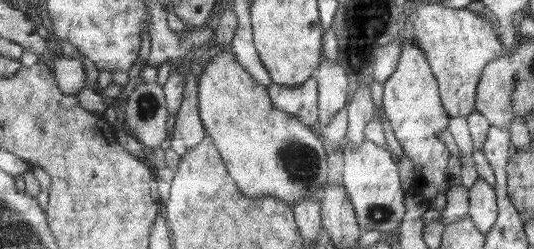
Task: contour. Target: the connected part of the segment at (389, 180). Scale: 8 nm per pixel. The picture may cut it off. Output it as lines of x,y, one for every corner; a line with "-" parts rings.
365,139
360,144
359,150
354,146
343,147
344,158
344,182
351,194
351,201
357,209
359,226
361,231
375,229
381,233
389,233
401,227
406,213
405,191
401,189
397,163
391,159
389,151
385,147
375,145
373,141

